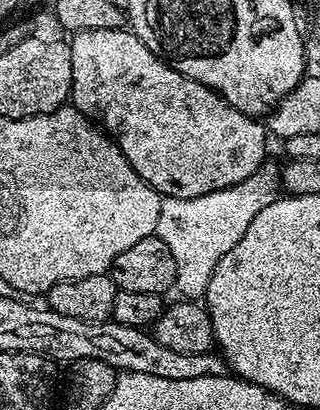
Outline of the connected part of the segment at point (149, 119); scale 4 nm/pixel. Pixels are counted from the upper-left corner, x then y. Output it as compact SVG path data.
M91 29L90 31L78 31L68 40L68 44L71 49L71 77L73 78L72 106L83 112L87 118L100 124L105 134L121 150L123 157L127 157L131 169L135 169L135 173L139 173L139 177L143 177L143 181L147 181L147 185L155 188L162 197L203 197L203 193L215 193L219 189L234 187L239 181L251 177L251 173L255 173L260 169L261 164L266 162L265 135L267 136L267 131L262 124L262 128L257 124L260 122L254 116L243 114L207 85L203 85L170 67L157 52L147 49L147 45L143 45L143 41L139 41L139 37L134 35L132 30Z

